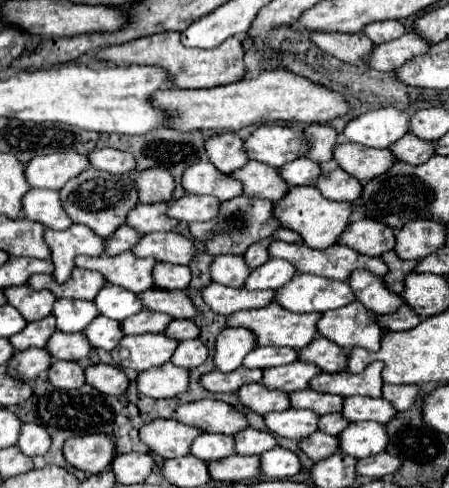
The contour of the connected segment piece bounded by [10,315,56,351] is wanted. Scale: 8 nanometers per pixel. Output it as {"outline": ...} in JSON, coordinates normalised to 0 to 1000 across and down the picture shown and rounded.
{"outline":[[[107,645],[89,658],[62,662],[45,682],[22,691],[22,703],[36,719],[53,719],[62,711],[102,711],[102,699],[111,695],[111,682],[120,682],[120,678],[125,678],[120,650]]]}

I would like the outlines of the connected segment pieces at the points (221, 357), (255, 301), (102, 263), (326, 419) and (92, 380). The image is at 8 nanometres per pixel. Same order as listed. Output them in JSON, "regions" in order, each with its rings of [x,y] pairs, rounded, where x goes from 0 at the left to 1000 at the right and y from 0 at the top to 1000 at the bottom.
{"regions":[[[[499,674],[481,691],[477,752],[494,764],[512,764],[539,748],[543,727],[566,715],[566,686],[552,674]]],[[[468,580],[450,592],[454,621],[490,645],[512,645],[539,633],[575,633],[597,621],[606,621],[610,596],[548,596],[548,592],[521,592],[486,580]]],[[[290,514],[254,523],[254,527],[174,523],[165,539],[178,551],[200,551],[200,555],[227,559],[241,580],[276,588],[294,600],[316,600],[343,584],[339,580],[339,547],[347,535],[334,527],[307,531]]],[[[735,846],[735,850],[717,850],[708,863],[708,883],[731,887],[753,895],[753,887],[775,871],[775,863],[757,850],[757,846]]],[[[232,744],[196,748],[187,756],[187,768],[196,789],[205,789],[209,797],[236,809],[267,809],[285,793],[285,773],[258,748],[232,748]]]]}

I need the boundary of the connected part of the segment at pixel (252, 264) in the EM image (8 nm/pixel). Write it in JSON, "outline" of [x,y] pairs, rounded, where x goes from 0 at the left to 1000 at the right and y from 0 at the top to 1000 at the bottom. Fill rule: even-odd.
{"outline":[[[588,490],[588,494],[575,494],[575,498],[552,506],[552,514],[543,518],[543,531],[548,531],[557,551],[570,551],[570,547],[579,547],[584,539],[597,535],[597,514],[592,510],[597,510],[601,498],[606,498],[606,490]]]}

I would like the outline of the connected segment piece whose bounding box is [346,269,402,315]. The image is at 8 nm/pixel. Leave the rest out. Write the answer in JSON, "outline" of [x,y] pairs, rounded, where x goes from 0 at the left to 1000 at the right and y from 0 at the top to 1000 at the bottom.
{"outline":[[[793,551],[771,580],[780,584],[793,617],[837,645],[878,641],[895,625],[895,613],[882,600],[869,600],[860,584],[851,584],[851,572],[820,555]]]}

